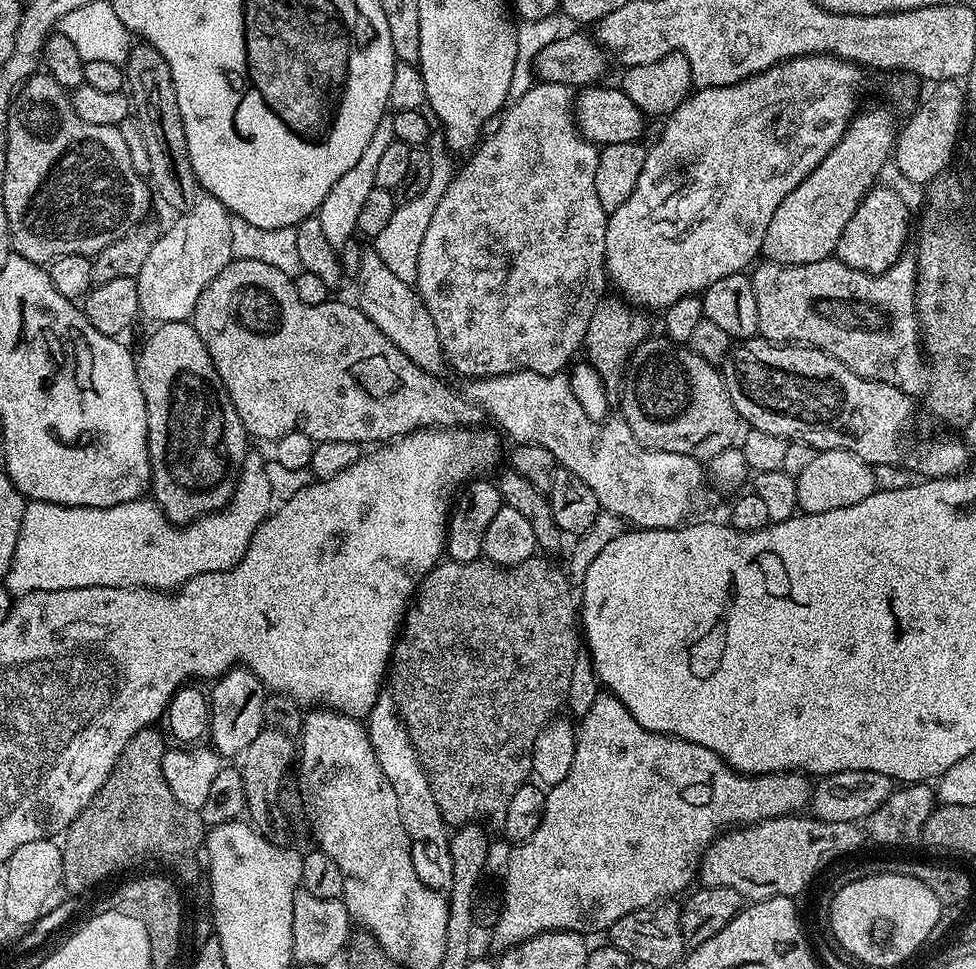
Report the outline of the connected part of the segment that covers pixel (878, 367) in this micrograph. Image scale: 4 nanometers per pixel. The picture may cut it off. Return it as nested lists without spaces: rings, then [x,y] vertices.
[[[911,255],[901,256],[894,266],[875,274],[861,272],[835,258],[809,264],[763,263],[757,263],[750,272],[758,305],[758,333],[763,339],[773,344],[821,348],[862,378],[886,382],[913,398],[927,393],[929,365],[922,351],[920,319],[916,317],[916,261]]]

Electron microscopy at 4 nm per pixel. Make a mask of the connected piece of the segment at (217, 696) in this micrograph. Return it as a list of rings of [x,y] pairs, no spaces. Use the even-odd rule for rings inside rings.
[[[237,666],[229,668],[223,676],[215,677],[210,690],[211,729],[210,744],[221,757],[239,757],[258,738],[262,722],[262,702],[266,689],[249,668]],[[216,684],[216,685],[215,685]],[[212,740],[212,741],[211,741]]]

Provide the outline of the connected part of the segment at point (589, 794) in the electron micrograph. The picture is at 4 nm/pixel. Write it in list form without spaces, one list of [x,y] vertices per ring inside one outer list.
[[[603,694],[592,705],[588,708],[588,713],[584,716],[584,721],[578,724],[578,733],[576,734],[576,749],[573,754],[573,762],[570,764],[569,773],[557,784],[547,789],[544,798],[544,813],[542,818],[538,822],[538,826],[534,830],[534,834],[530,834],[530,838],[519,841],[515,845],[516,848],[508,856],[508,865],[504,868],[504,909],[500,912],[500,921],[496,924],[496,929],[492,932],[492,940],[500,947],[500,950],[507,950],[520,944],[524,940],[534,938],[538,934],[543,932],[579,932],[581,934],[589,934],[588,932],[600,932],[603,933],[605,930],[611,928],[614,922],[618,922],[618,918],[622,918],[626,914],[631,912],[643,912],[651,909],[663,896],[672,896],[675,892],[680,892],[688,883],[691,882],[692,876],[694,880],[694,873],[698,868],[698,861],[705,848],[716,839],[717,836],[721,835],[729,826],[743,826],[745,824],[756,824],[760,820],[773,820],[779,816],[791,816],[799,813],[801,810],[807,809],[810,804],[810,780],[807,775],[801,774],[800,772],[767,772],[761,776],[745,776],[742,772],[734,772],[728,767],[728,764],[718,754],[714,754],[714,750],[706,750],[706,746],[698,746],[694,742],[689,740],[679,740],[676,736],[664,736],[661,732],[647,732],[645,728],[638,726],[635,718],[626,710],[622,701],[617,696],[611,694]]]

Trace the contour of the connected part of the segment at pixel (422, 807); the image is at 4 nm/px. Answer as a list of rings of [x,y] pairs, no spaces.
[[[377,702],[372,707],[372,711],[366,720],[366,731],[368,741],[372,744],[374,754],[380,763],[382,774],[394,786],[398,794],[398,806],[402,814],[402,822],[408,831],[408,837],[412,843],[412,865],[418,874],[418,878],[428,888],[437,890],[448,890],[452,887],[452,859],[450,858],[450,839],[449,825],[444,823],[444,814],[440,811],[438,802],[432,793],[432,787],[428,781],[428,773],[424,770],[424,763],[420,760],[420,752],[414,746],[410,738],[408,728],[405,727],[403,720],[400,719],[395,707],[391,703]]]

